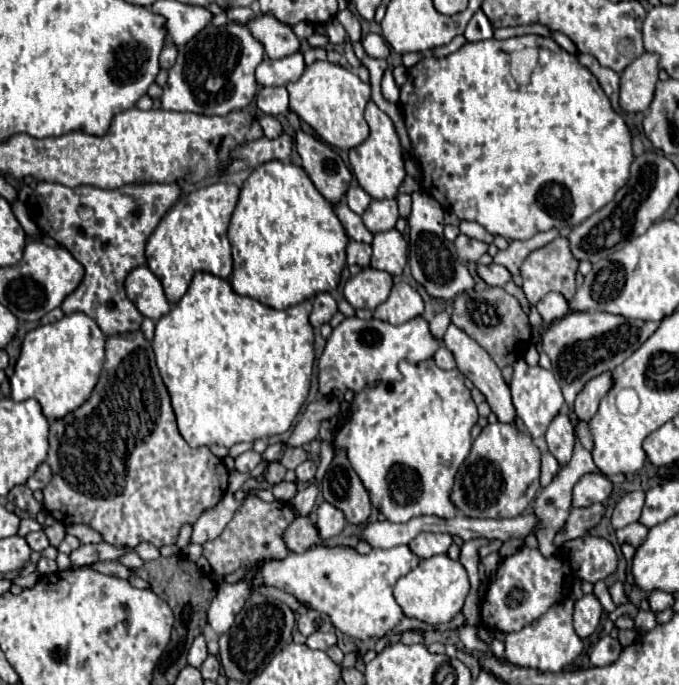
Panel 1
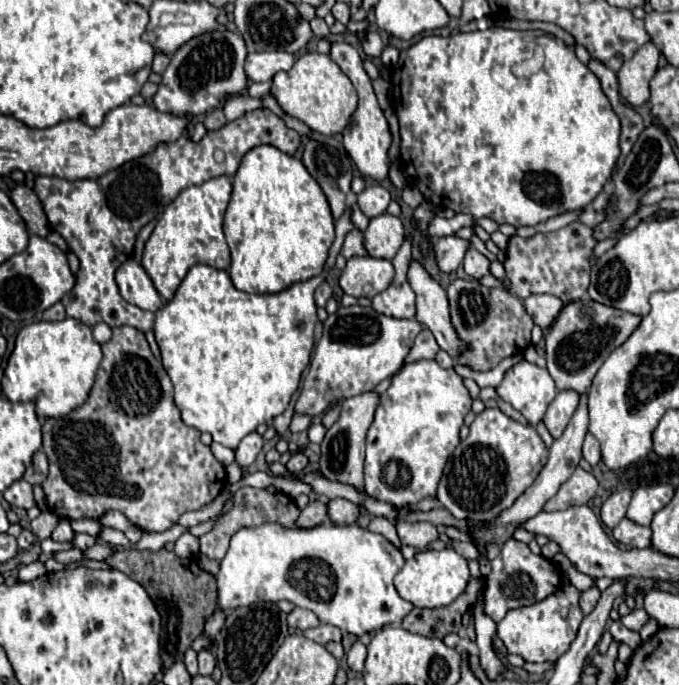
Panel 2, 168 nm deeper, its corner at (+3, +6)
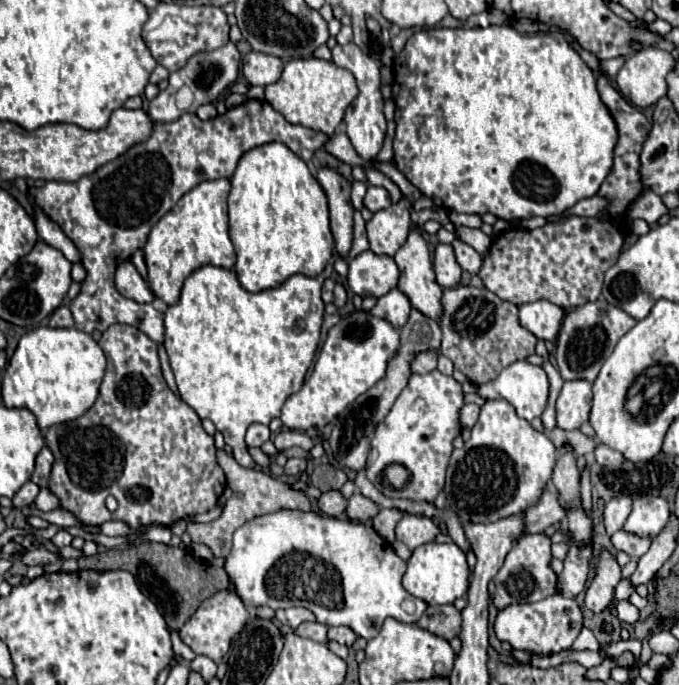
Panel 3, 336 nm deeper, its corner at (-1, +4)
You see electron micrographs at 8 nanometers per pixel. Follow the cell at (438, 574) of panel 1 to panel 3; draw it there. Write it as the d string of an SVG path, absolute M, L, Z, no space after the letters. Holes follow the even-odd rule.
M428 542L412 552L402 584L412 596L434 606L434 604L452 604L456 598L462 598L468 590L468 578L470 568L466 562L466 554L454 542L448 544Z

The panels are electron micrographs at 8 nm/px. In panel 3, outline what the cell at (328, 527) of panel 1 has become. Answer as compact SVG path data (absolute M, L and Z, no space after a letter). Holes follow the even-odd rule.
M360 492L358 494L354 494L350 500L348 500L348 508L346 508L346 516L350 518L350 520L360 520L362 518L362 522L366 522L366 520L370 520L370 518L374 518L376 514L378 514L378 504L376 502L372 502L370 498L366 498L366 496L362 496Z

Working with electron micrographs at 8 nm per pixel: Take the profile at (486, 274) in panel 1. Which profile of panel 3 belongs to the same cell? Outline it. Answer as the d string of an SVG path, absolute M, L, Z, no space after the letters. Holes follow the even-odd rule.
M454 240L452 242L452 248L454 248L454 256L458 260L458 264L462 266L462 270L468 270L470 274L476 274L482 266L482 256L468 244L460 242L460 240Z

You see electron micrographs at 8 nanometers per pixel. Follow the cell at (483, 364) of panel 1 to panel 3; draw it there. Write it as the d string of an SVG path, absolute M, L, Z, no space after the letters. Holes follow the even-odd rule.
M412 224L408 240L394 256L400 268L400 282L398 290L404 292L410 304L422 314L430 314L430 318L438 320L442 314L442 288L436 284L428 244L422 234Z

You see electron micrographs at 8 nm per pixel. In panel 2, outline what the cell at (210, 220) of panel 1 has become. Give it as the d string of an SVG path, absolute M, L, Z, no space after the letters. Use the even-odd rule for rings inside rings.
M218 176L200 186L190 186L182 190L178 198L166 206L152 236L146 242L142 256L142 266L164 300L170 300L174 296L186 272L194 264L208 264L218 270L226 270L230 266L230 250L222 232L224 212L228 208L230 194L232 194L230 178Z

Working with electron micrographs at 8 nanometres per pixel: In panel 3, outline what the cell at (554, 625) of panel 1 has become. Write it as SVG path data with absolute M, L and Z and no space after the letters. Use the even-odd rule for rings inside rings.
M552 594L534 604L512 604L498 612L494 632L498 640L508 642L514 650L530 650L536 654L550 654L568 650L582 630L582 612L574 598Z

